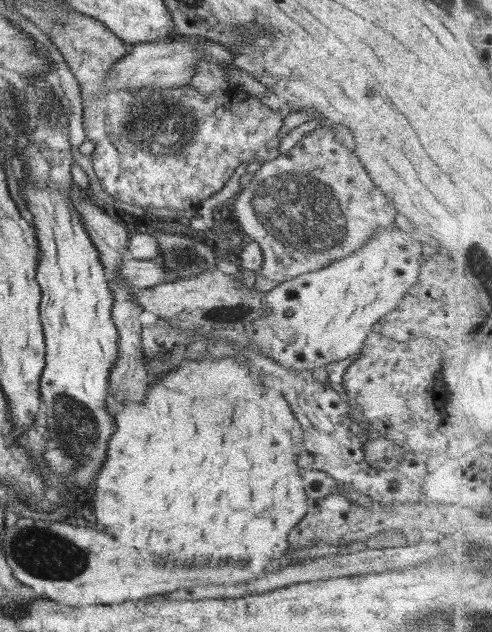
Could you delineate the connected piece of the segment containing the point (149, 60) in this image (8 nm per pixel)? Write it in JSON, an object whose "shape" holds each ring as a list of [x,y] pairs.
{"shape":[[[163,41],[150,42],[146,44],[137,44],[132,47],[131,51],[119,60],[117,64],[113,64],[106,80],[103,80],[102,86],[106,88],[119,88],[119,89],[162,89],[162,88],[180,88],[186,87],[190,83],[190,79],[196,75],[196,65],[204,57],[204,53],[199,49],[198,45],[189,43],[188,41],[173,41],[169,43]]]}

